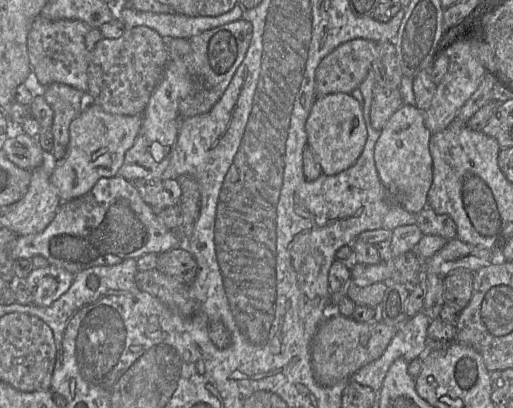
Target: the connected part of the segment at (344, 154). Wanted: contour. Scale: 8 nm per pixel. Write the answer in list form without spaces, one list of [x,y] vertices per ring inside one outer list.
[[[348,93],[317,97],[306,120],[305,129],[307,146],[325,175],[335,175],[351,167],[361,155],[367,139],[362,106]]]

